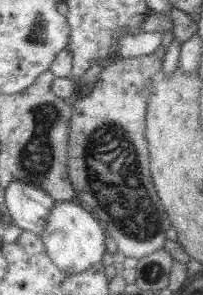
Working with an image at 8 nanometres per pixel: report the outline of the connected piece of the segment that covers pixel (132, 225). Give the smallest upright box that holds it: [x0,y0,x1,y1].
[68,46,171,260]

